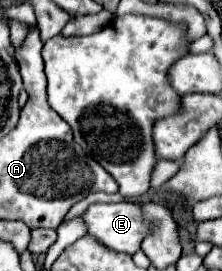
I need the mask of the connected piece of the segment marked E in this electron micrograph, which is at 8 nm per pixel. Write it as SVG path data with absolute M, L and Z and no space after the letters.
M131 202L93 204L83 214L89 234L113 250L135 254L151 234L151 222L143 210Z

